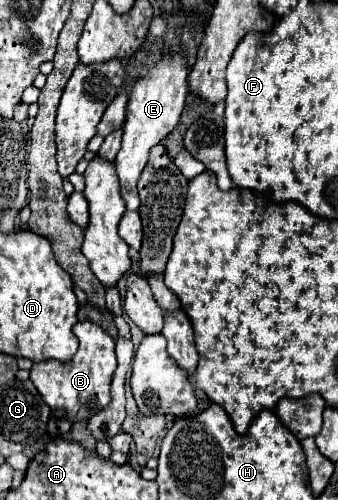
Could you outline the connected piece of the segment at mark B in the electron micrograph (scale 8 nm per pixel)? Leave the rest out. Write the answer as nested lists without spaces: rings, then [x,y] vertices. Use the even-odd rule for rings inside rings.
[[[85,321],[73,327],[73,333],[79,339],[79,351],[69,363],[41,361],[31,367],[31,381],[41,393],[43,401],[51,407],[51,413],[63,411],[63,419],[77,423],[91,419],[95,413],[105,409],[111,403],[111,381],[117,369],[115,359],[115,341],[95,323]]]

